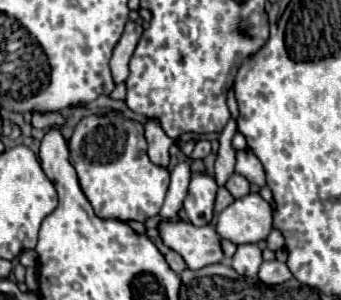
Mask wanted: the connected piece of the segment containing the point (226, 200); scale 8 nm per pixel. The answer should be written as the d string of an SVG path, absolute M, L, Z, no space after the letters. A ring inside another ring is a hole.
M220 187L218 195L216 195L216 213L220 213L222 209L226 209L232 201L234 201L234 197L230 195L230 191L226 187Z

